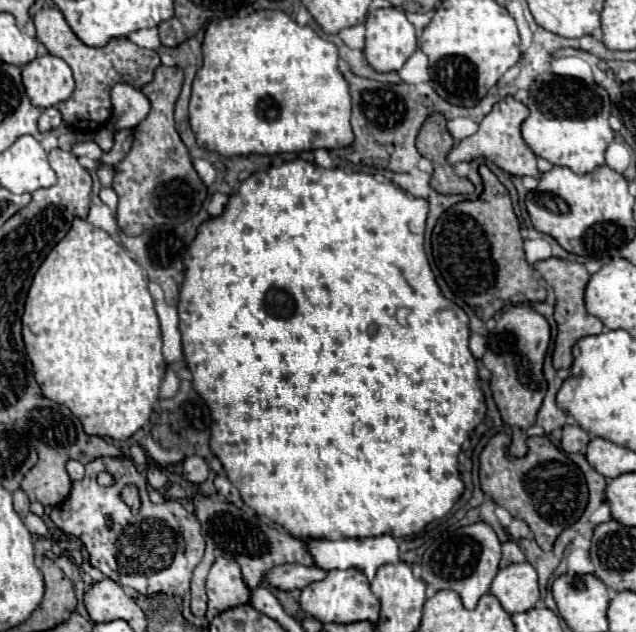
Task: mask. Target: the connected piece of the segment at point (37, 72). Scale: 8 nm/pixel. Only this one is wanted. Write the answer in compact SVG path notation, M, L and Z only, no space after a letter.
M54 55L36 57L22 67L26 95L36 107L54 107L66 101L74 91L72 69L66 61Z

